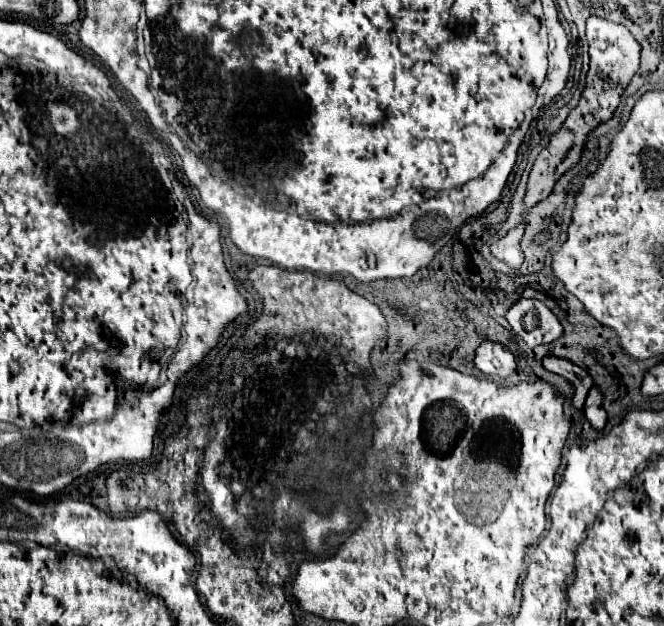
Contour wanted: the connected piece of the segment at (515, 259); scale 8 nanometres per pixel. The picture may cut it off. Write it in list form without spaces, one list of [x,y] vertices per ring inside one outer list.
[[[519,222],[513,230],[507,232],[507,236],[503,236],[501,240],[491,244],[491,254],[497,260],[505,262],[511,270],[519,270],[523,264],[523,252],[519,246],[519,242],[523,238],[523,230],[525,230],[525,226],[523,226],[523,222]]]

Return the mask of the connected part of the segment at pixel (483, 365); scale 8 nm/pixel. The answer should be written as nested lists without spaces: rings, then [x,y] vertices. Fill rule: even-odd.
[[[483,342],[477,348],[475,368],[483,376],[491,376],[491,378],[503,380],[503,378],[515,374],[515,356],[501,344]]]

